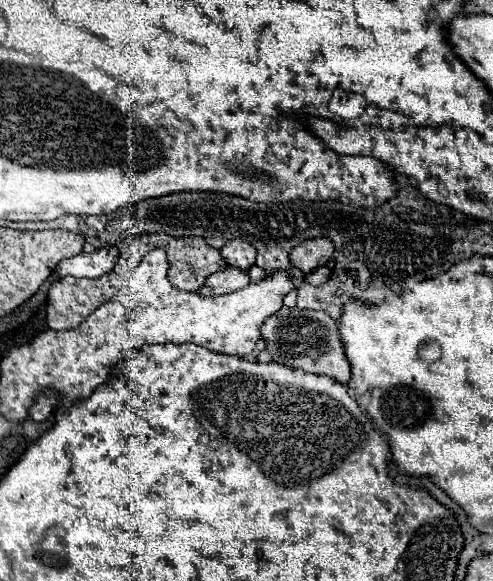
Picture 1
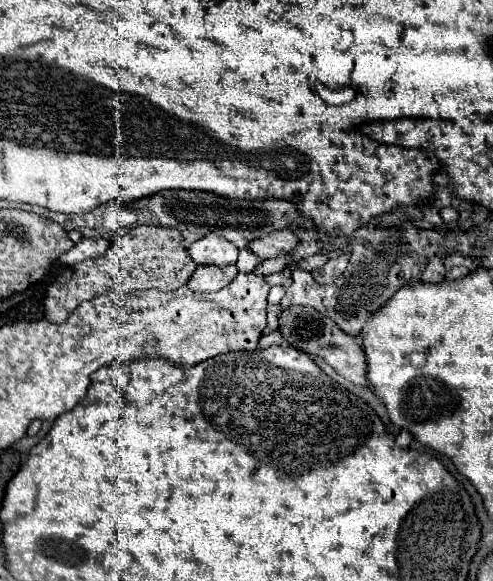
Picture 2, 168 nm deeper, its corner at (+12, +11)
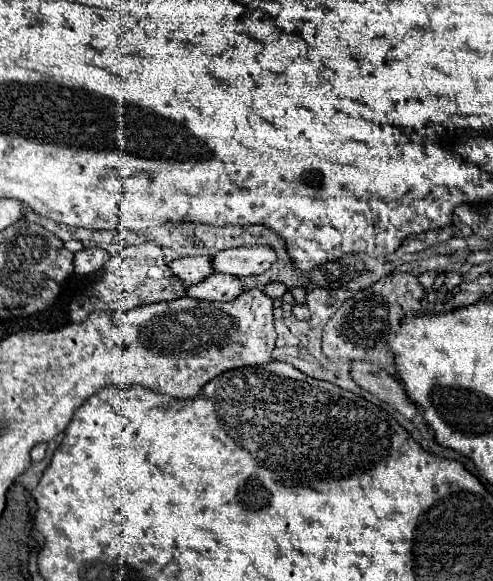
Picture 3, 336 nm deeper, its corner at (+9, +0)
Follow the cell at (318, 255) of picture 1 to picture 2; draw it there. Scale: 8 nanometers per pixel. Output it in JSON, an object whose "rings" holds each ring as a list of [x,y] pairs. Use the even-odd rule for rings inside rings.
{"rings":[[[282,229],[282,231],[274,231],[266,237],[258,237],[258,239],[250,241],[248,249],[260,259],[272,259],[272,257],[288,255],[296,245],[298,245],[296,233]]]}

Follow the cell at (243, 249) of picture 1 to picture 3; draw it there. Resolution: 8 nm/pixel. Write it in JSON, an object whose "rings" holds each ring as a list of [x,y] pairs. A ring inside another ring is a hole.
{"rings":[[[211,256],[177,258],[169,264],[169,268],[175,272],[177,278],[181,278],[185,282],[185,286],[193,286],[195,282],[201,282],[215,272],[215,268],[211,264]]]}

